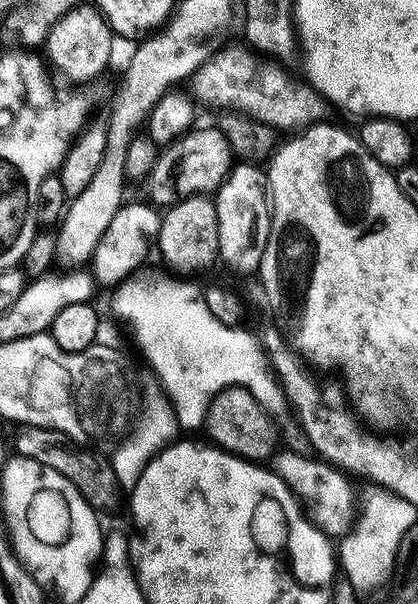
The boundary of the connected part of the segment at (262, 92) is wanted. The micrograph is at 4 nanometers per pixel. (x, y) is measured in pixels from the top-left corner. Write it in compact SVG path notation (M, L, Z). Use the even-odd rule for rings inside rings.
M242 45L225 46L216 52L214 58L203 63L190 80L190 87L198 96L199 102L217 103L220 109L235 109L247 113L252 118L264 123L277 132L292 133L297 129L311 127L325 118L325 100L310 85L296 85L283 79L276 71L268 71L261 79L256 80L256 65L251 60L253 54Z

